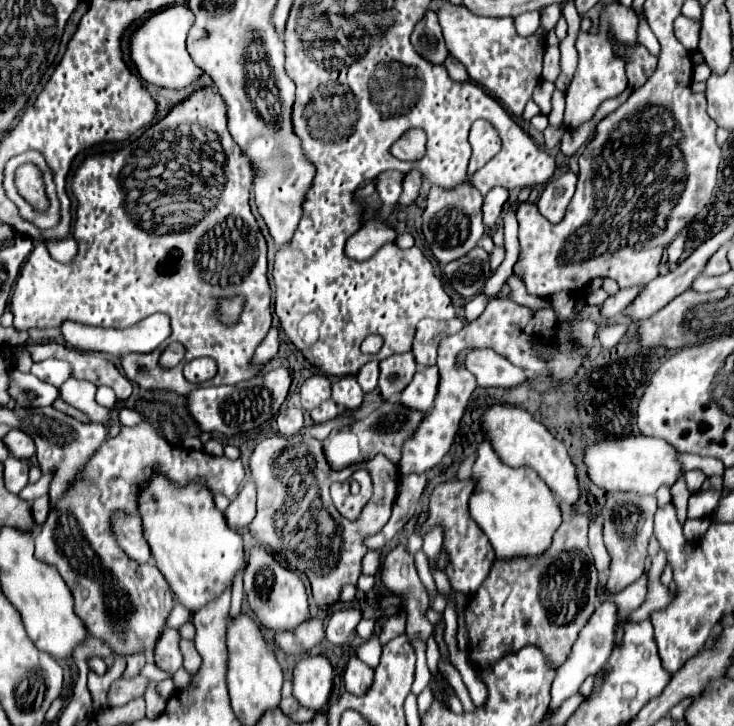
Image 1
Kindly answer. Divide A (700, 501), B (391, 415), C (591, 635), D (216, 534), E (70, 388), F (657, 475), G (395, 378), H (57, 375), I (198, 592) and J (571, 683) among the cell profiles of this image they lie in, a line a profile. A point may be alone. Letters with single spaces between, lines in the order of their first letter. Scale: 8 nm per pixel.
A
B
C J
D I
E
F
G
H

